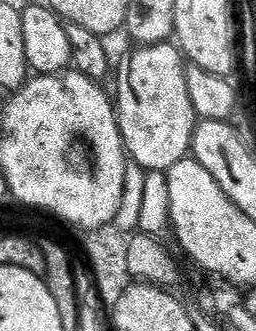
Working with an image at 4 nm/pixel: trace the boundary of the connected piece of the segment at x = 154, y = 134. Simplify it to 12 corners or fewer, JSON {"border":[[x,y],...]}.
{"border":[[141,45],[115,71],[117,124],[146,173],[190,154],[187,60]]}

